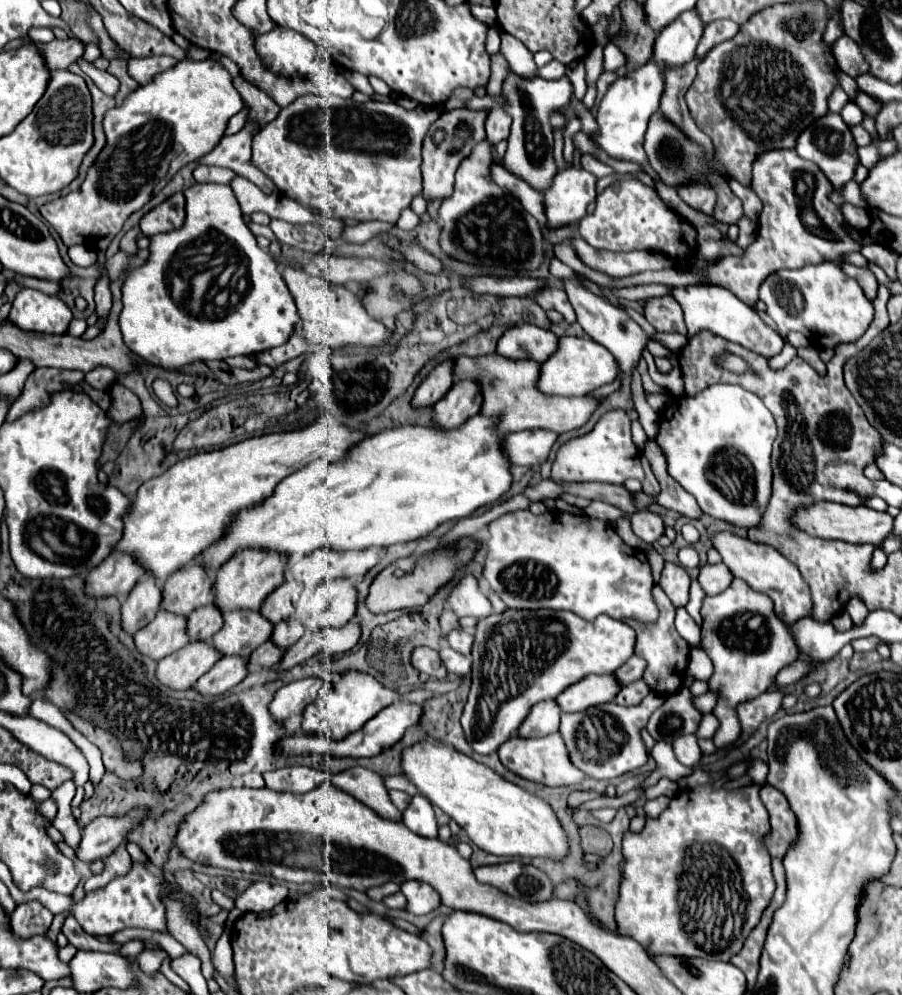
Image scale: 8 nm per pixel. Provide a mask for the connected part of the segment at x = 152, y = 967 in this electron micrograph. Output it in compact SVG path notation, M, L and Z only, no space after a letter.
M144 951L142 955L138 955L138 957L136 957L136 963L138 963L138 967L140 967L140 971L142 971L142 973L146 973L146 975L154 977L154 975L158 973L160 963L164 961L164 957L168 957L168 955L166 955L166 951L162 951L162 955L150 955L150 951Z

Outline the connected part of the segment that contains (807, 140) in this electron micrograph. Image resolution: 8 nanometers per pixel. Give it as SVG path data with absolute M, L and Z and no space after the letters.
M828 113L822 119L818 119L818 123L810 125L800 137L798 137L798 145L796 145L796 153L802 159L808 159L812 163L816 163L824 175L830 179L830 183L836 189L842 189L848 181L854 179L854 171L858 167L858 155L856 155L856 143L852 139L850 127L842 121L842 117L838 113Z

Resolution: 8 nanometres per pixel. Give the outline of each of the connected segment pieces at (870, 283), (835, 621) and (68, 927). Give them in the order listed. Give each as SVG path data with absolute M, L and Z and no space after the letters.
M844 263L844 265L842 265L842 271L844 271L848 277L852 277L852 279L856 279L856 281L860 283L860 287L864 289L864 293L866 293L866 297L868 297L870 301L876 299L878 281L876 281L876 277L874 277L874 273L872 273L870 269L862 269L862 267Z
M846 610L841 612L832 619L831 623L838 631L847 631L852 628L853 622Z
M67 917L61 931L66 935L70 944L79 950L91 950L116 953L122 946L113 942L102 942L86 933L74 917Z

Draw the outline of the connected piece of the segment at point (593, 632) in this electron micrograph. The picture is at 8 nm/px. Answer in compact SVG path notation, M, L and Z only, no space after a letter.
M508 609L502 615L494 613L482 619L472 649L472 689L460 719L466 741L480 755L494 753L518 731L536 703L556 699L566 687L590 673L614 673L634 655L634 643L634 629L608 615L590 623L570 611Z

